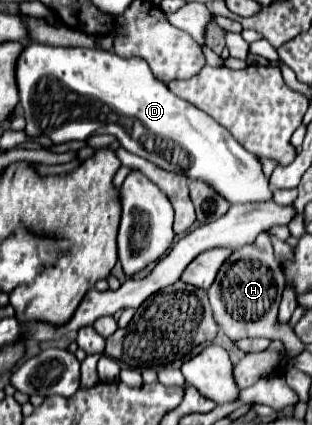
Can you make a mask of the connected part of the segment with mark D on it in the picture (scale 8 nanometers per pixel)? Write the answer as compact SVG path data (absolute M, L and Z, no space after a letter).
M30 41L16 63L16 83L28 137L48 137L58 145L86 141L98 133L114 135L126 151L166 171L182 173L184 169L188 179L206 181L230 203L272 201L260 159L234 141L230 131L210 115L170 93L140 57L122 59L96 49L50 47Z

